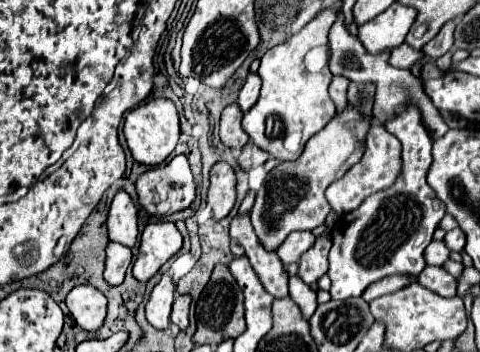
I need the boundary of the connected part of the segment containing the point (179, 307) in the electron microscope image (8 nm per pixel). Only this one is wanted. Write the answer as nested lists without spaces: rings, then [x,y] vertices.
[[[177,296],[175,304],[173,304],[173,312],[171,312],[171,322],[175,326],[179,326],[181,330],[185,330],[189,326],[189,304],[191,304],[191,296]]]

